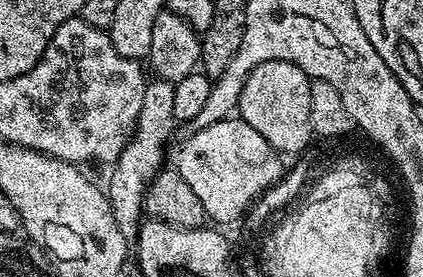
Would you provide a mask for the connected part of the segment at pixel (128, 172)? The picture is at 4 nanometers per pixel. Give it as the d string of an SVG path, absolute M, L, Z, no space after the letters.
M150 79L145 85L143 94L143 106L139 106L139 118L133 131L133 136L127 142L123 154L119 154L117 163L112 165L109 176L109 188L107 195L111 214L119 226L119 230L125 235L126 241L133 242L137 239L137 229L143 223L145 211L145 191L150 182L157 177L165 160L165 143L173 132L175 121L175 90L174 81Z

